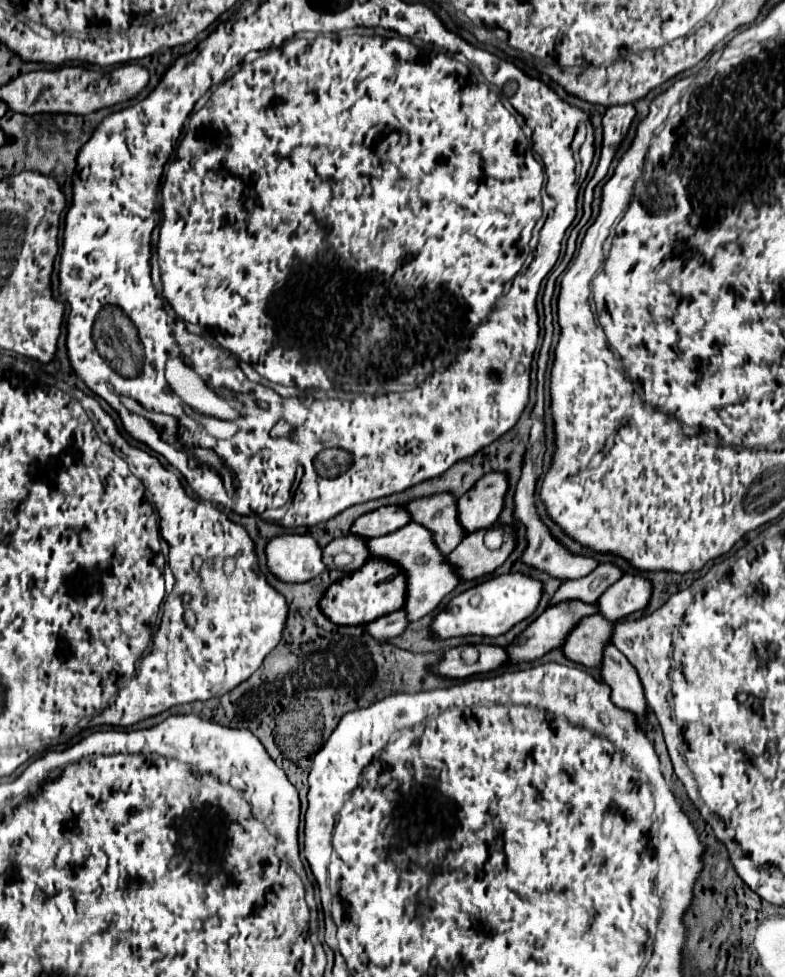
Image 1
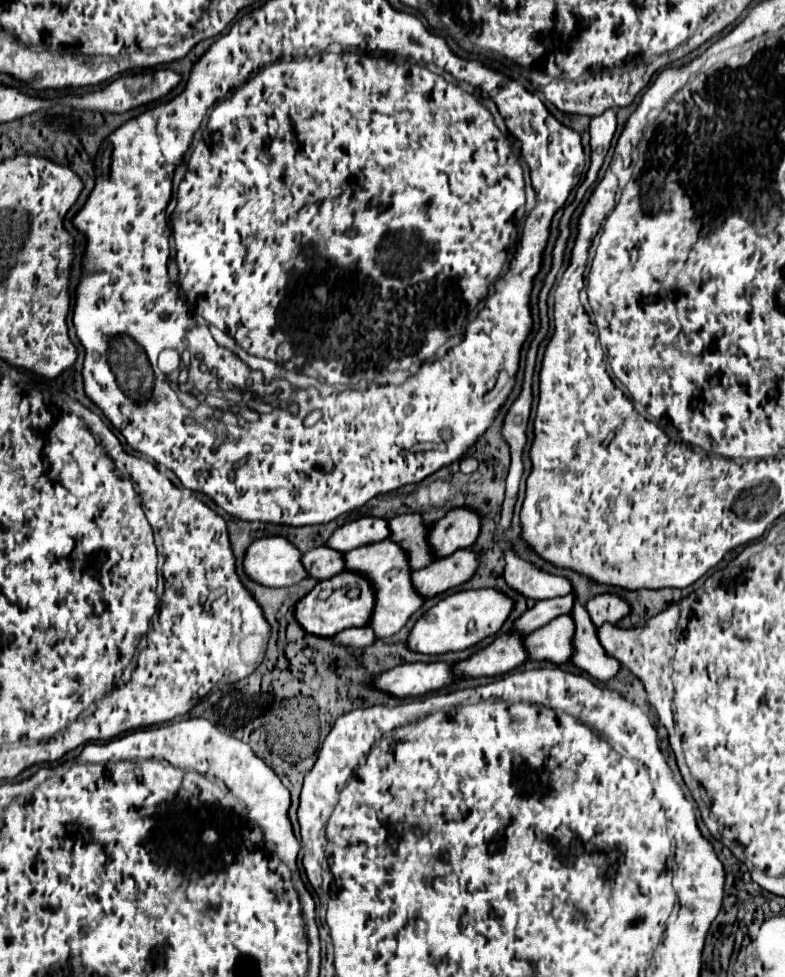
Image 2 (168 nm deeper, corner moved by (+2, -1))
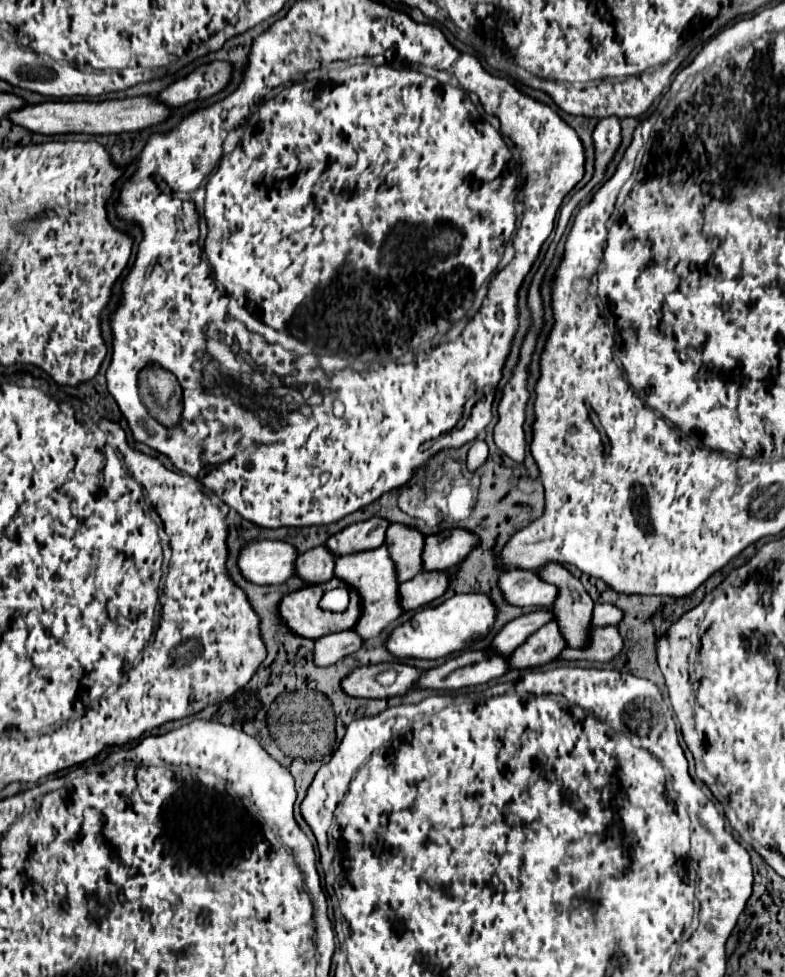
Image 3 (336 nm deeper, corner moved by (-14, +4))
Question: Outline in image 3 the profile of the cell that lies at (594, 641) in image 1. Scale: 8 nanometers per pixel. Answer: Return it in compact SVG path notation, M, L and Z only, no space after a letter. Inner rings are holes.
M546 623L536 633L532 633L526 643L522 643L512 655L510 655L510 667L512 669L528 669L546 665L560 657L560 653L566 649L566 639L562 637L558 623Z

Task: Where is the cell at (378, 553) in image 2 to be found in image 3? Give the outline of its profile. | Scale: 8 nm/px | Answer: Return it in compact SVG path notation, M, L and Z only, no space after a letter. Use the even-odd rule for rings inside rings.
M382 545L374 551L358 551L358 553L336 557L336 577L344 579L350 587L356 587L360 591L360 597L364 599L364 615L360 617L358 627L354 627L354 631L360 631L364 639L380 635L390 623L394 623L404 613L400 603L400 591L398 591L400 587L398 571L394 559L390 557L388 545Z

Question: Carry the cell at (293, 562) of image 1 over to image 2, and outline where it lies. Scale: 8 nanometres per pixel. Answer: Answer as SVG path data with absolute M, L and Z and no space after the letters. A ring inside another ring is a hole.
M282 536L254 540L244 556L244 572L250 580L270 586L294 586L306 578L306 570L300 562L302 554L294 544Z

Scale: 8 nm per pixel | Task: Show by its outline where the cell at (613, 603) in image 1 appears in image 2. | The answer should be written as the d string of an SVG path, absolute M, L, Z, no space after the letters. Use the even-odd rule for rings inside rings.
M600 594L588 600L588 614L594 626L602 626L604 622L616 624L628 614L628 604L618 594Z

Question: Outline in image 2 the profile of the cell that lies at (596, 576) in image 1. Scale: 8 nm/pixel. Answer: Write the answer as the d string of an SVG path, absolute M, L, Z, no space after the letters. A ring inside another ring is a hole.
M568 594L562 598L552 598L552 600L540 600L534 604L534 608L526 610L512 624L512 632L518 632L520 636L528 636L530 632L546 626L550 620L554 620L562 614L570 614L572 604L574 604L574 594Z

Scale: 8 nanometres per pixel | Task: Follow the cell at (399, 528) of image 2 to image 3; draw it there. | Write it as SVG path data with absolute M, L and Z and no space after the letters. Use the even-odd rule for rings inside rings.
M392 523L386 531L386 545L392 551L392 559L396 559L400 581L408 581L422 571L424 535L416 527Z

